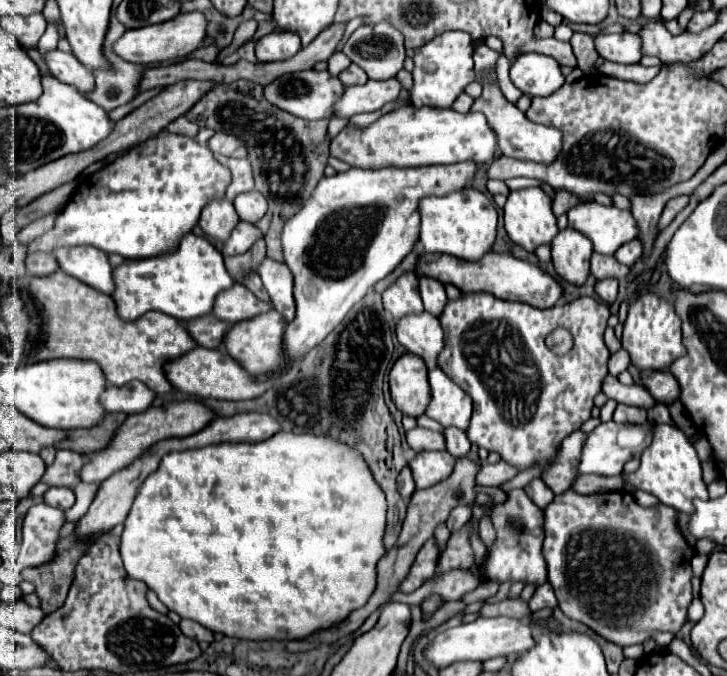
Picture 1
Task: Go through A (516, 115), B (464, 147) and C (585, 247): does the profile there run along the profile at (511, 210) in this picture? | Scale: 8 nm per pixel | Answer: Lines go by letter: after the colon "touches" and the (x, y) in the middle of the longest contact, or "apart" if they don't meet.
A: apart
B: apart
C: touches (554, 237)

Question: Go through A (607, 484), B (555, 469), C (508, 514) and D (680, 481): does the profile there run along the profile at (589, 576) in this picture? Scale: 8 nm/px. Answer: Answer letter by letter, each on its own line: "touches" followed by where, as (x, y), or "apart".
A: touches (596, 492)
B: touches (562, 492)
C: touches (541, 546)
D: touches (668, 505)

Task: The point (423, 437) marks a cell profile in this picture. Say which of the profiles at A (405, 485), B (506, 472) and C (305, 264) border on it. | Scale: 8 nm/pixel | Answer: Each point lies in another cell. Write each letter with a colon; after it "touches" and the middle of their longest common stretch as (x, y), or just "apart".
A: apart
B: apart
C: apart

